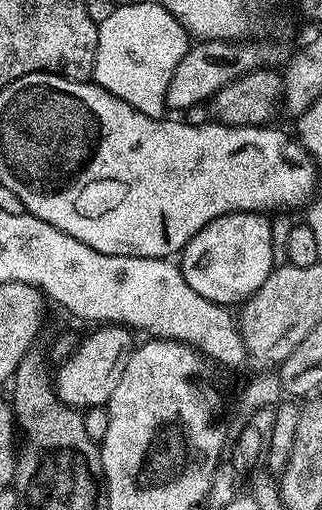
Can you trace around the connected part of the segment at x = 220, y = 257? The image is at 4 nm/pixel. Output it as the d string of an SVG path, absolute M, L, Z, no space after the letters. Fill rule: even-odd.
M232 212L203 226L203 230L185 244L179 256L179 267L183 278L187 278L187 286L216 304L244 304L274 270L270 221L268 215L259 212Z

